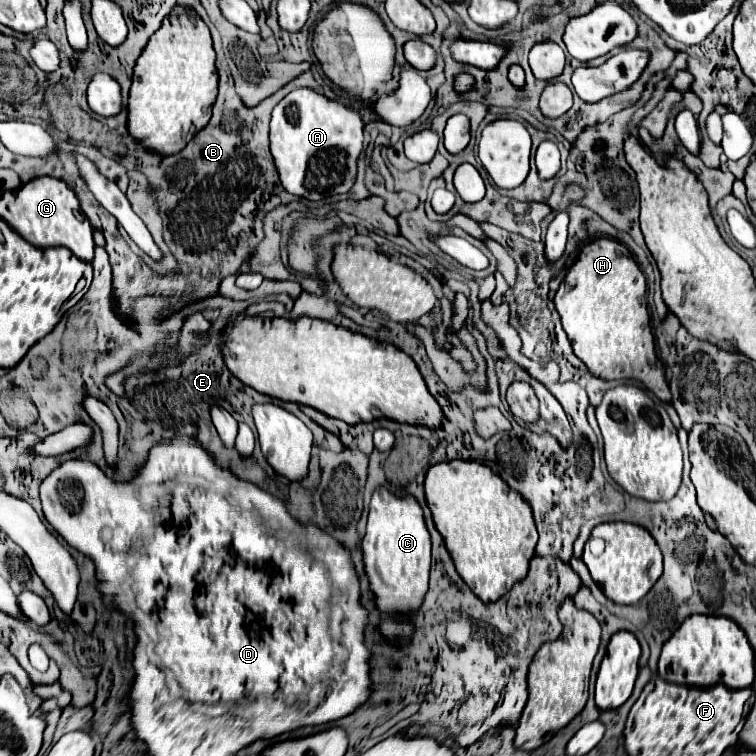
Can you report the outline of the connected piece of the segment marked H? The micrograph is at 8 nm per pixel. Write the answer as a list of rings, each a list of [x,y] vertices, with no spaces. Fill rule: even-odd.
[[[606,237],[584,245],[576,263],[568,269],[554,303],[574,355],[580,357],[596,377],[606,381],[638,379],[662,403],[672,403],[664,365],[656,355],[656,343],[650,329],[646,277],[626,245]]]

